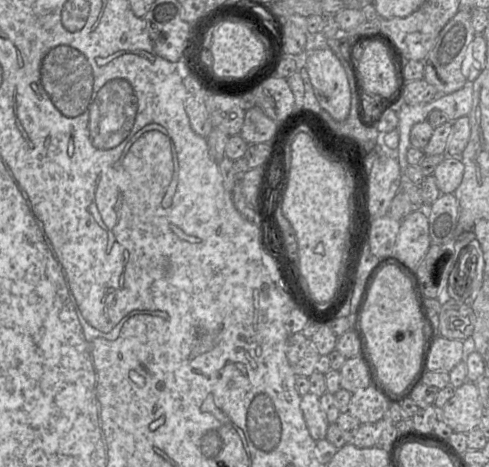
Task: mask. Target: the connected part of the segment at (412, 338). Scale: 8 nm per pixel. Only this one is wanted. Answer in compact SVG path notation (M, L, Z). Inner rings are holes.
M389 264L376 276L361 314L360 328L380 378L401 393L421 371L425 336L415 285L397 266Z

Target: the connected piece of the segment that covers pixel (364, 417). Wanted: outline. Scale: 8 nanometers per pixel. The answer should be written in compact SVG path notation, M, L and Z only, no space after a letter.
M372 386L353 392L348 412L360 423L375 424L386 416L390 404Z

